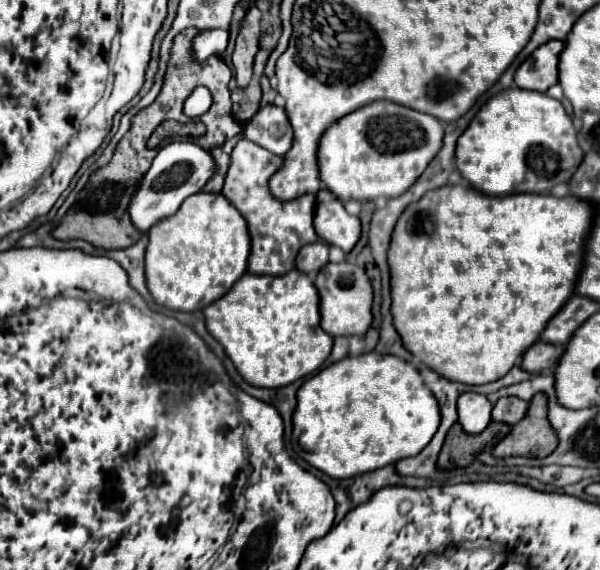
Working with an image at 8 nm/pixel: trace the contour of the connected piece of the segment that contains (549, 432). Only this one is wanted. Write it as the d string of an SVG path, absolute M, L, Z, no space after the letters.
M536 394L528 402L528 412L520 424L516 424L506 438L502 438L494 450L494 458L526 456L546 458L556 448L556 434L546 420L546 394Z

